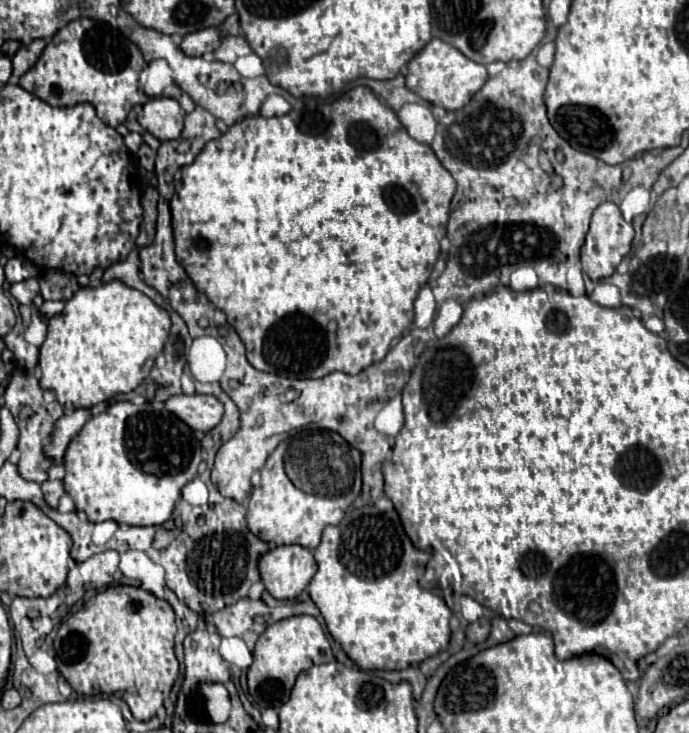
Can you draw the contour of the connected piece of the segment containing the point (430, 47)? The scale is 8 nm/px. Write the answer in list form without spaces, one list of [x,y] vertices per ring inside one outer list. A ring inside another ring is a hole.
[[[431,39],[409,63],[409,75],[407,75],[407,87],[415,91],[421,99],[439,105],[447,111],[457,111],[467,101],[481,89],[481,85],[487,79],[487,69],[481,63],[475,63],[467,59],[459,49],[453,45],[441,41],[441,39]]]

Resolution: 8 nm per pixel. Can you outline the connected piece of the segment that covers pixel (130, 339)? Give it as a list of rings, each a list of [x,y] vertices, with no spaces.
[[[121,281],[103,283],[97,289],[81,287],[67,303],[61,315],[49,319],[47,339],[41,345],[41,389],[53,391],[63,407],[93,407],[99,401],[111,399],[121,393],[133,391],[155,365],[157,355],[163,351],[171,327],[169,313],[157,307],[147,295],[123,285]]]

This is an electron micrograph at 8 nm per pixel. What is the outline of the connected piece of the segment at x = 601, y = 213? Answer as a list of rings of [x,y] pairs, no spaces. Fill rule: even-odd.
[[[601,203],[591,219],[591,229],[587,233],[585,245],[581,247],[581,269],[585,275],[589,275],[591,281],[601,281],[613,275],[615,267],[621,263],[621,259],[631,251],[633,241],[633,227],[627,223],[615,203]]]

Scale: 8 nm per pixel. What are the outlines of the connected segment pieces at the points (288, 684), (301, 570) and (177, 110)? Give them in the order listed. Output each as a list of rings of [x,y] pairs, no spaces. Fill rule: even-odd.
[[[295,615],[287,617],[283,621],[277,621],[275,625],[269,625],[261,635],[259,641],[255,643],[253,649],[253,665],[247,671],[247,683],[249,683],[249,695],[253,703],[263,709],[263,707],[273,707],[279,709],[287,699],[293,689],[295,677],[319,663],[329,663],[333,661],[331,645],[323,633],[323,627],[319,621],[311,615]]]
[[[283,545],[259,559],[259,573],[265,589],[275,599],[295,599],[317,571],[313,553],[301,545]]]
[[[153,97],[143,105],[143,111],[139,113],[139,123],[159,141],[165,141],[181,135],[183,117],[185,117],[185,111],[175,99]]]

